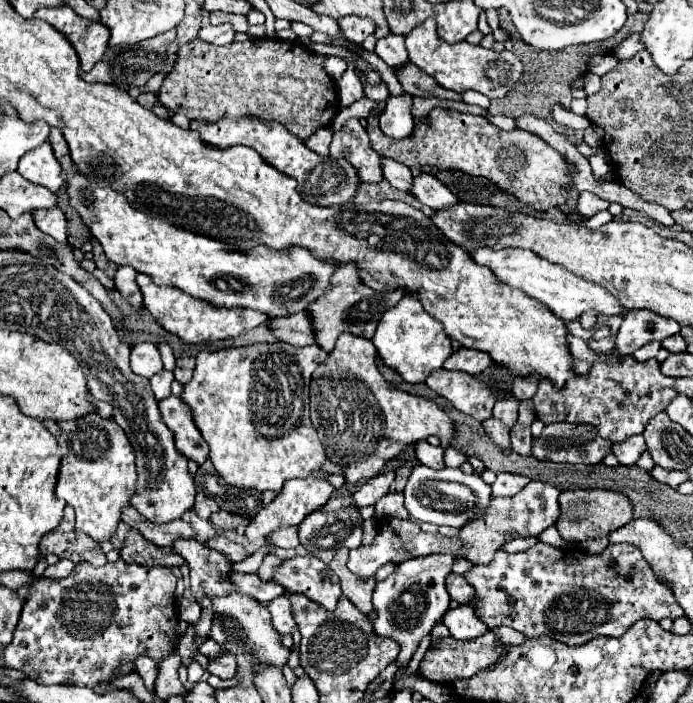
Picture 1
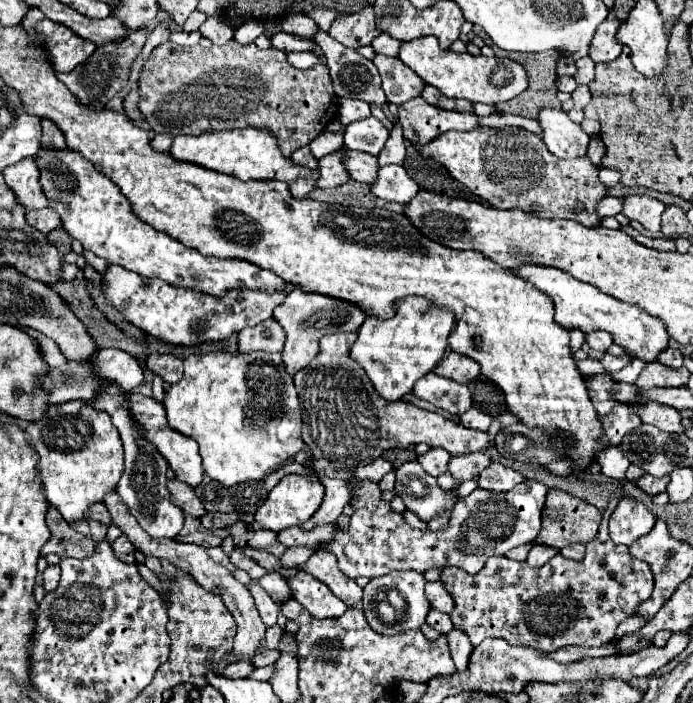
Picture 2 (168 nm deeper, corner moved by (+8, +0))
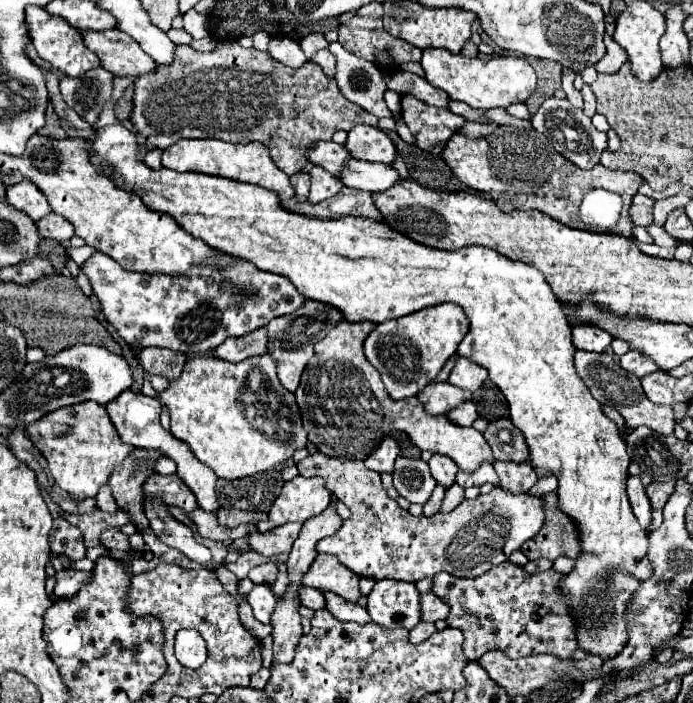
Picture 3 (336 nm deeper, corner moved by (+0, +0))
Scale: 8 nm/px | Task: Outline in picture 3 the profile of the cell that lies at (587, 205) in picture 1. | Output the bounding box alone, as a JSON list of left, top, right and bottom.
[630,194,654,226]

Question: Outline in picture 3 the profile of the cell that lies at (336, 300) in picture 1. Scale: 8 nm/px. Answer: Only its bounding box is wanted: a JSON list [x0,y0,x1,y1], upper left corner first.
[266,300,342,392]

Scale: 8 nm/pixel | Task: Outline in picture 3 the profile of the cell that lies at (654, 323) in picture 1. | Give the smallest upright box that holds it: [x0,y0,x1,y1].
[572,324,612,352]

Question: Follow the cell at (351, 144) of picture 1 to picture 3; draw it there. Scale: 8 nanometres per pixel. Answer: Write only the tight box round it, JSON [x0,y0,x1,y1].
[310,166,342,204]

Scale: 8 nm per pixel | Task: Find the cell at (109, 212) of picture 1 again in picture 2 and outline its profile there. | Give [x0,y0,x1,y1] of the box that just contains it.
[36,150,292,296]

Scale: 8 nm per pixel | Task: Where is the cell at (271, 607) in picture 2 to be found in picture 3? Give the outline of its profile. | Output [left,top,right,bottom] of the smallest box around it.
[246,586,276,624]

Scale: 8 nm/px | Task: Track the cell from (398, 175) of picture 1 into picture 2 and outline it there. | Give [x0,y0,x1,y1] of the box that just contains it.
[346,150,380,182]

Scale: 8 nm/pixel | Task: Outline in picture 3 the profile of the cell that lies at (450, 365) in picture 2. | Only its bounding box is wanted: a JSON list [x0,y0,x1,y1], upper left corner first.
[448,358,488,392]

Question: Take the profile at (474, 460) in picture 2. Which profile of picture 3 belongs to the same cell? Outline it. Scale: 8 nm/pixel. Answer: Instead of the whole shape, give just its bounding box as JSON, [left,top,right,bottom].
[456,464,500,488]

